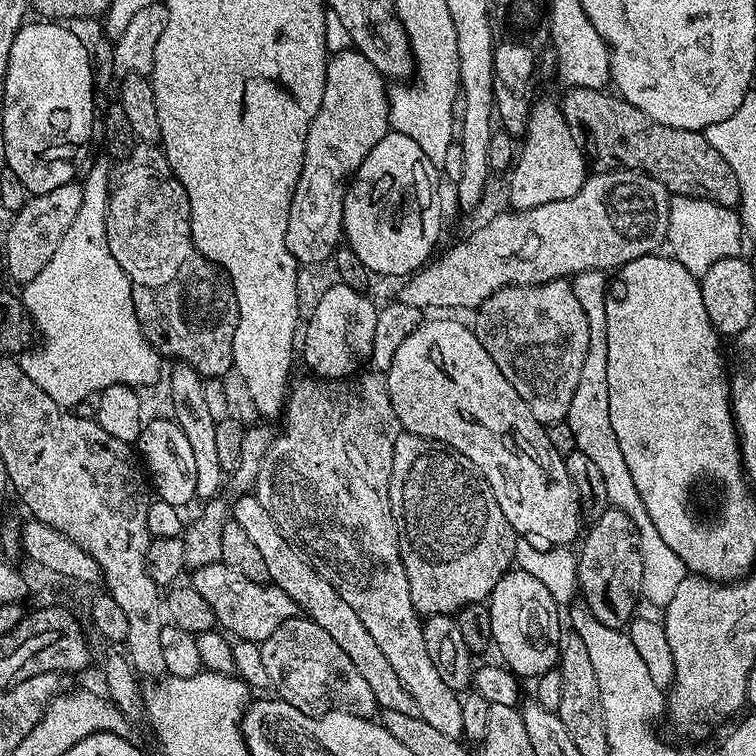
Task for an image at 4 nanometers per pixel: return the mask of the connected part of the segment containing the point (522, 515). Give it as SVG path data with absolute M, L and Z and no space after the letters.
M425 319L398 347L386 379L390 402L394 406L394 414L398 414L401 429L442 442L470 458L470 462L474 462L476 469L484 475L498 506L502 506L502 514L506 514L506 522L510 522L519 539L546 550L571 545L571 540L575 541L581 535L580 499L566 470L565 457L554 450L547 427L530 414L530 406L526 406L518 390L506 382L506 374L494 366L494 358L486 354L486 346L478 342L469 325L467 328L456 320Z

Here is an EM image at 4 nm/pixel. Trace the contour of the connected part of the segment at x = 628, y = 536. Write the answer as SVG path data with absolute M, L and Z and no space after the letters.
M609 506L597 520L591 521L590 527L592 529L589 532L587 529L579 541L581 544L576 558L578 592L602 626L623 629L637 615L636 599L639 601L642 596L644 550L638 526L634 526L630 514Z

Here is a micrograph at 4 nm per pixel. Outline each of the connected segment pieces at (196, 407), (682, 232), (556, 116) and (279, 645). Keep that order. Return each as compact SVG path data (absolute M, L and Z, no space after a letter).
M176 362L173 365L172 373L168 376L168 396L172 399L170 416L190 442L191 452L195 457L197 478L195 499L205 502L221 495L220 483L223 485L226 480L226 473L218 462L217 444L214 439L217 420L210 410L205 377L198 375L190 365L183 362Z
M673 195L668 201L666 244L667 247L672 247L671 255L678 262L682 262L682 266L686 266L690 274L701 278L719 259L740 256L740 247L746 244L746 233L740 222L739 211L718 206L697 196Z
M544 100L533 103L532 115L528 117L528 130L522 137L522 147L510 169L508 200L513 209L537 208L546 202L558 202L574 198L582 190L590 175L584 152L576 141L573 125L564 119L559 103Z
M285 620L270 638L263 640L260 649L269 685L273 689L276 687L275 695L294 706L294 710L302 710L307 716L325 716L327 712L345 712L358 718L377 715L374 690L370 690L366 678L362 678L358 666L350 662L346 650L342 650L342 646L338 646L338 642L313 620Z

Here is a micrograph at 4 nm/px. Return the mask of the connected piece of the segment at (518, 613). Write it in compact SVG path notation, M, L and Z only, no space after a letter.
M519 570L505 572L498 586L494 586L486 605L492 627L491 643L495 650L500 651L499 659L508 671L518 678L539 678L557 667L562 639L562 612L554 598L550 598L550 590L546 590L538 578Z

